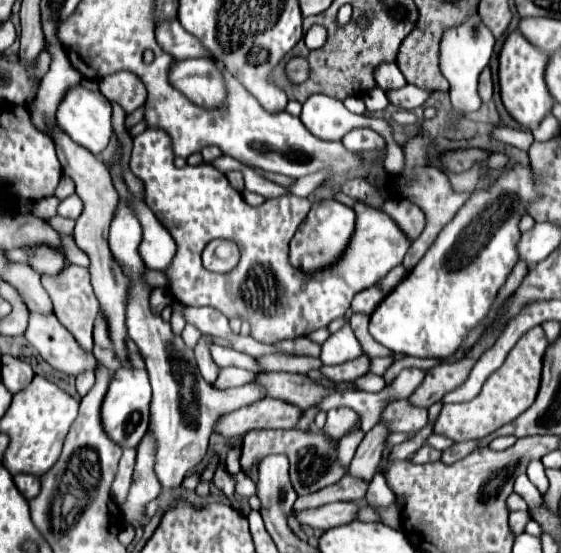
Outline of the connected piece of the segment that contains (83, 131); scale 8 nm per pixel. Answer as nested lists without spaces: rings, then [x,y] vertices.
[[[75,85],[67,91],[65,99],[61,101],[59,109],[57,109],[57,121],[59,127],[81,147],[89,149],[95,157],[99,157],[105,147],[111,141],[113,135],[113,127],[111,127],[111,103],[101,95],[101,93],[93,93],[83,89],[81,85]]]

